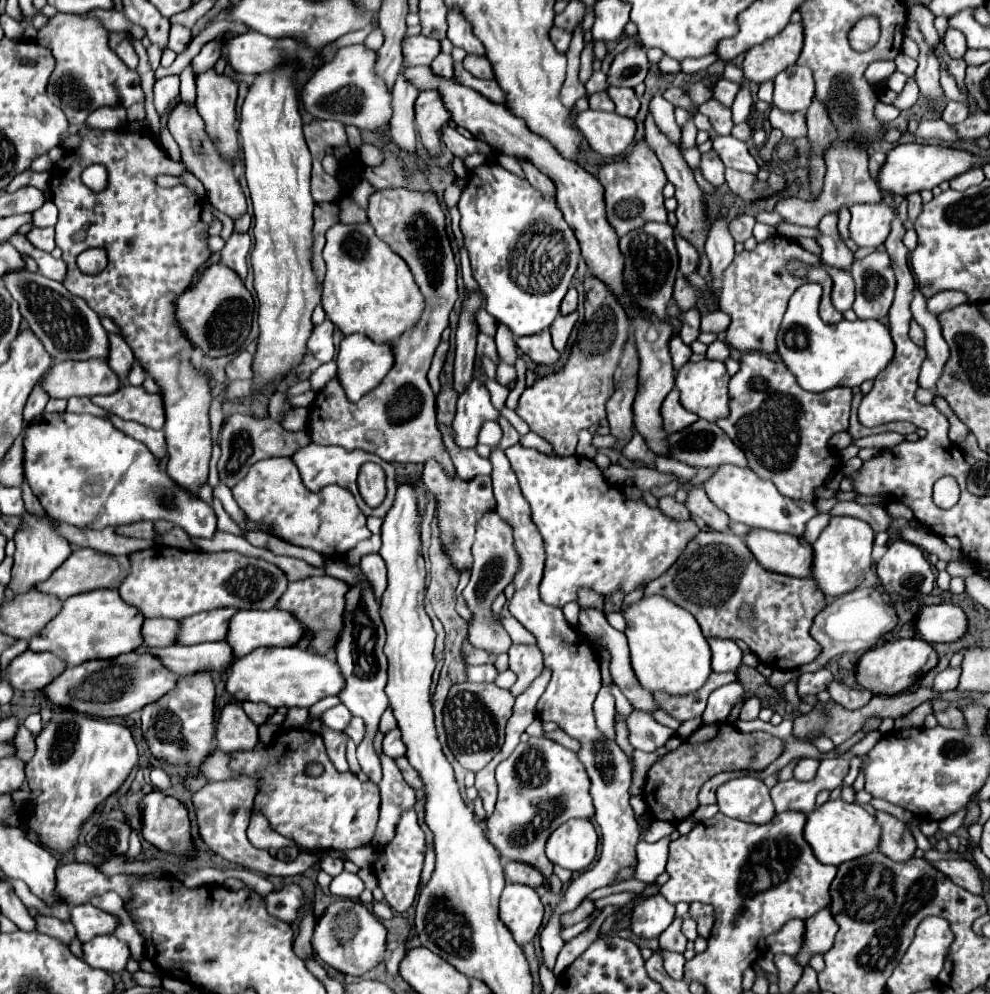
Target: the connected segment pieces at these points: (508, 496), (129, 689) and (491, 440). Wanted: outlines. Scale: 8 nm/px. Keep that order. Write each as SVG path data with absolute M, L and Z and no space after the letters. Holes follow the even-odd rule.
M495 449L491 453L491 463L493 463L493 491L497 499L497 513L509 523L513 529L513 545L519 557L519 569L513 579L515 585L515 595L509 601L509 611L511 615L535 635L537 647L541 649L545 657L545 665L551 667L553 677L537 701L537 715L541 721L555 721L567 735L575 737L581 743L581 749L577 753L579 761L585 765L587 775L591 779L591 797L595 805L595 823L601 827L601 855L597 863L593 863L591 869L583 871L577 879L573 879L563 895L559 905L555 907L551 919L543 927L539 941L541 941L541 951L543 951L543 963L547 965L549 971L555 967L557 953L565 945L561 939L561 917L573 909L595 889L607 887L615 881L615 875L621 867L635 865L635 845L639 841L639 825L633 817L633 809L629 805L629 785L631 785L631 761L629 757L621 751L621 747L615 741L607 741L595 727L595 717L593 717L593 701L597 691L601 689L601 670L599 653L593 653L591 643L573 629L559 607L545 605L539 597L539 581L543 575L543 563L545 563L545 551L543 551L543 539L537 533L537 527L531 521L531 511L529 503L523 499L523 493L519 489L519 481L501 449ZM569 673L569 677L567 677Z
M131 651L115 659L95 659L85 661L77 667L65 667L65 671L43 689L43 695L57 707L67 707L89 717L111 719L131 715L133 711L143 709L147 703L153 703L155 699L171 691L177 679L179 677L167 671L155 657L137 655L135 651Z
M486 421L479 432L479 443L489 445L489 447L497 447L502 438L502 430L497 421Z

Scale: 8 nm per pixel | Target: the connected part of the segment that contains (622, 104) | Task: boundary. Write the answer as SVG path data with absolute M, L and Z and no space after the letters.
M609 87L607 95L611 97L611 101L615 103L615 113L625 115L625 117L635 117L639 111L639 99L635 95L633 89L627 87Z

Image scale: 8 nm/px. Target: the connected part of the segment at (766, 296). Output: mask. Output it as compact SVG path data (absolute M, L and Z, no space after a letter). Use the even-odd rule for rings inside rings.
M775 235L773 239L759 243L753 251L743 251L735 255L733 263L727 267L723 275L723 293L719 299L721 311L731 315L731 325L727 329L727 343L739 351L761 351L761 353L775 353L775 335L781 325L783 313L787 309L789 297L801 283L819 283L823 287L823 297L819 305L819 315L825 323L837 323L843 319L839 311L831 305L831 287L833 279L821 265L821 259L805 249L801 249L793 239ZM791 257L799 257L803 263L815 265L807 279L795 279L785 271L785 263Z

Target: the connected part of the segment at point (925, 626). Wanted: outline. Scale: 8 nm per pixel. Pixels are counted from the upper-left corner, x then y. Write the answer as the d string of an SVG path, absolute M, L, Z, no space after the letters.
M927 605L921 607L915 619L915 635L927 643L949 643L963 637L967 617L957 605Z

